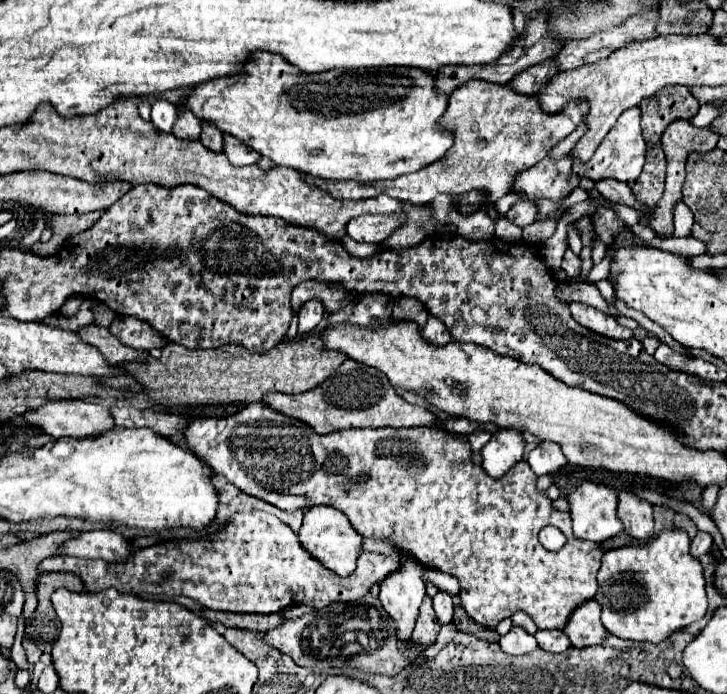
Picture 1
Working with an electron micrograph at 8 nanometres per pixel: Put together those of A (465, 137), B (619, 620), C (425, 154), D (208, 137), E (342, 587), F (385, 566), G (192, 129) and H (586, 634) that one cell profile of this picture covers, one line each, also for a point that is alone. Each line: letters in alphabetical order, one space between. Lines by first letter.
A
B
C
D
E F
G
H

